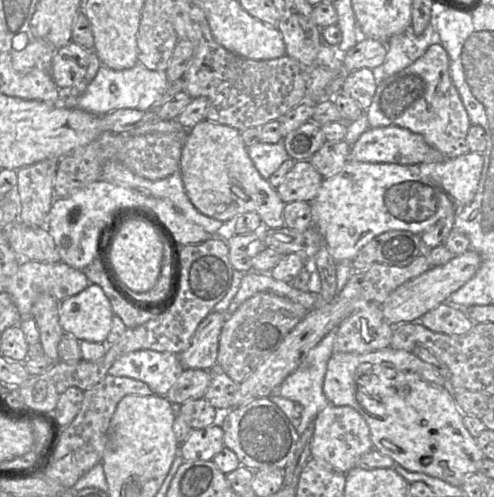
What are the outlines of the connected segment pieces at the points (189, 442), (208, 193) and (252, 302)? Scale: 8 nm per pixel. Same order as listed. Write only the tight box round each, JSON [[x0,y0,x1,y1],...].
[[178,424,225,461],[179,120,285,228],[217,292,309,383]]

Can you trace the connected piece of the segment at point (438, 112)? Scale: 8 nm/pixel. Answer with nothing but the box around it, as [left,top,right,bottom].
[365,40,472,158]

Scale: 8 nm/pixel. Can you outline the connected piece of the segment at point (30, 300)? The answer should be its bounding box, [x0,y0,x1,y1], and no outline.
[6,260,90,317]

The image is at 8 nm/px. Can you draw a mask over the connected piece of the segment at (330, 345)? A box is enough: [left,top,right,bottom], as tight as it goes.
[275,330,336,433]

